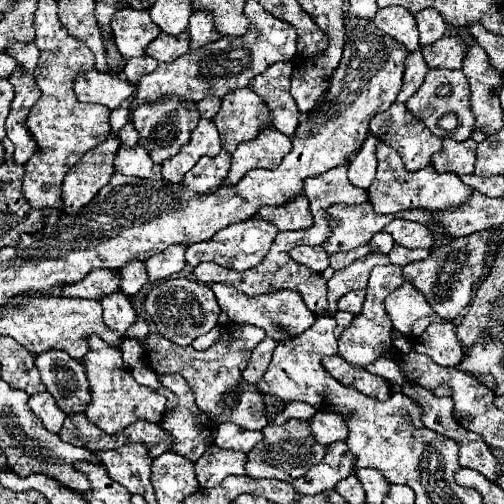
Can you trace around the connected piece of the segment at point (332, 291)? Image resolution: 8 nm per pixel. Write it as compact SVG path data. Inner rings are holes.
M368 254L368 256L364 256L356 262L352 262L350 266L336 270L334 276L328 280L328 306L330 306L332 316L338 310L334 306L336 306L340 296L348 294L350 290L364 288L368 284L368 276L370 276L372 268L378 266L378 264L388 264L388 262L390 260L388 260L386 254Z

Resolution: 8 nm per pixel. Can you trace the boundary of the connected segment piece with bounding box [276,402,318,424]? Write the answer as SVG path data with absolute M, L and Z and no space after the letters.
M288 402L286 404L286 412L282 412L280 416L276 416L278 424L284 424L290 418L302 418L302 420L310 420L318 410L314 410L314 406L308 406L306 402Z

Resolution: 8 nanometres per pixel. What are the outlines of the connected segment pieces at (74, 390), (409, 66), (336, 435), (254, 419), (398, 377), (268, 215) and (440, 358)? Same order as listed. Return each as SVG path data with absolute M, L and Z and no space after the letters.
M50 350L36 356L36 366L46 390L56 398L62 412L72 414L86 410L86 404L90 404L90 384L78 360L70 358L66 352Z
M418 48L410 52L406 58L406 68L404 68L404 84L402 84L402 90L398 92L396 102L406 102L422 86L426 72L428 72L428 66L422 58L422 50Z
M318 412L312 420L312 434L320 444L332 444L338 440L346 440L348 438L348 426L346 426L346 418L338 412Z
M228 322L232 326L222 326L222 332L208 350L194 350L192 346L178 346L162 336L150 336L148 338L148 354L146 362L148 366L158 374L180 374L190 390L194 392L198 408L208 414L214 422L234 422L240 428L246 430L262 430L268 424L266 408L262 404L262 396L256 386L246 384L242 380L242 368L246 368L252 350L266 338L266 332L262 328L256 328L252 324L236 324Z
M378 358L374 364L370 364L370 368L366 368L370 374L378 374L382 378L386 378L392 384L404 384L404 374L400 372L398 364L390 358Z
M296 196L284 206L262 206L260 218L278 226L278 230L304 230L312 226L312 212L306 196Z
M452 322L430 324L422 336L412 340L412 346L416 352L430 356L440 366L456 366L464 356L460 340L456 338L456 326Z

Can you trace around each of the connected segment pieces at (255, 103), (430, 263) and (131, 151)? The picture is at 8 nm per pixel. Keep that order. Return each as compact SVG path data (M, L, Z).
M236 88L222 98L222 108L214 116L214 124L222 148L234 152L236 144L254 140L262 130L270 128L270 112L266 112L266 104L250 88Z
M482 230L482 232L474 232L472 236L452 238L450 242L444 242L440 246L436 244L430 250L428 258L420 262L412 262L402 268L404 280L424 294L424 298L428 300L428 304L434 308L438 316L446 320L456 320L460 310L464 310L470 304L472 286L484 272L486 242L490 238L490 232L492 230Z
M122 144L114 156L114 168L116 172L122 172L126 176L138 176L148 180L160 180L160 164L154 164L150 160L150 154L142 146L126 146Z

